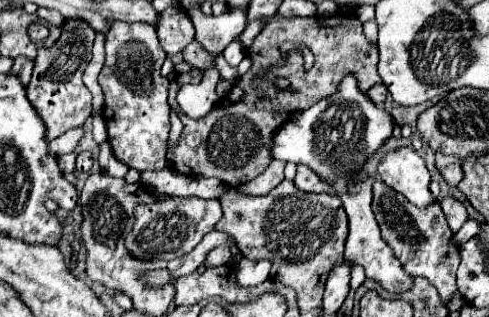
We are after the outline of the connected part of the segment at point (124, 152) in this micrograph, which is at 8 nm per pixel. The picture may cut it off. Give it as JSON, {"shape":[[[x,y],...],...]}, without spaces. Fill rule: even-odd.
{"shape":[[[115,21],[107,34],[105,42],[105,66],[99,74],[99,84],[103,88],[105,106],[103,106],[103,118],[109,128],[109,144],[113,148],[113,154],[119,162],[127,164],[129,168],[135,168],[139,172],[145,170],[163,170],[167,166],[165,160],[165,142],[169,136],[169,104],[167,104],[167,78],[161,76],[161,66],[167,54],[163,52],[159,40],[157,40],[156,28],[144,22],[127,23]]]}

